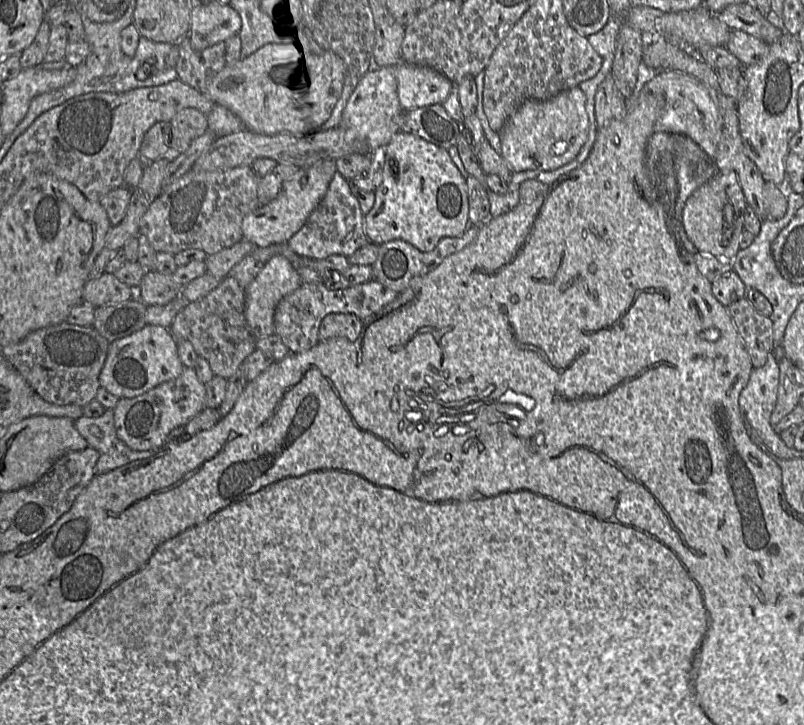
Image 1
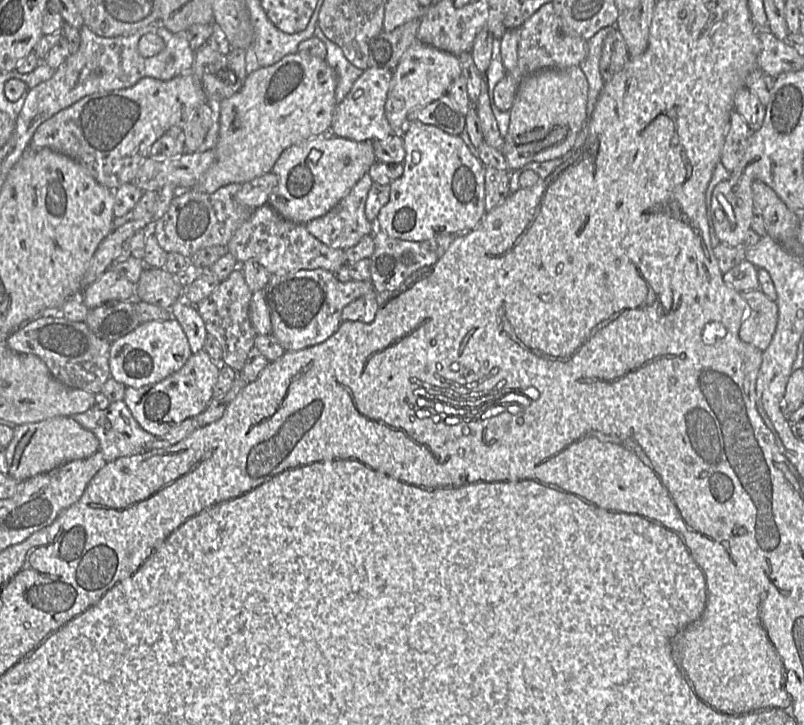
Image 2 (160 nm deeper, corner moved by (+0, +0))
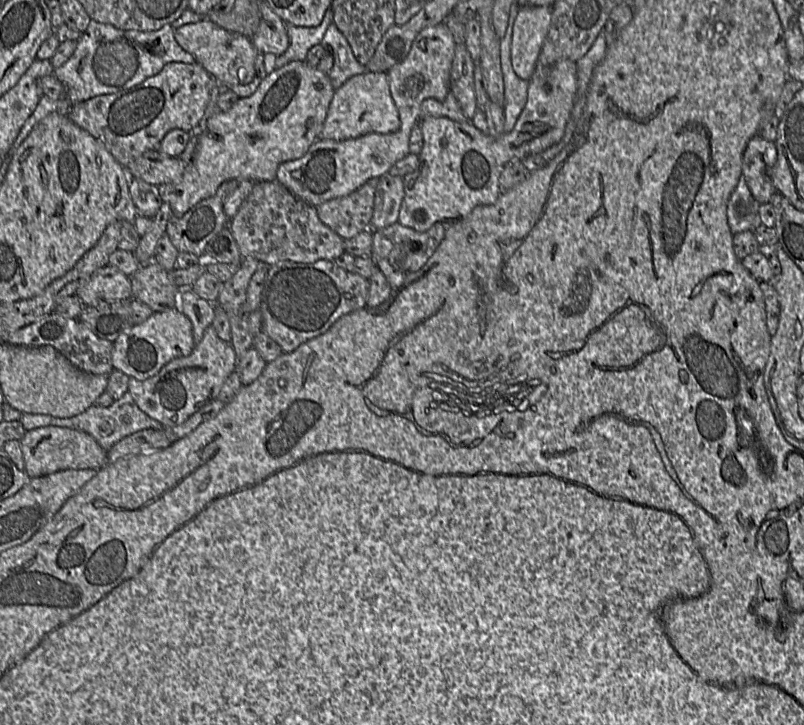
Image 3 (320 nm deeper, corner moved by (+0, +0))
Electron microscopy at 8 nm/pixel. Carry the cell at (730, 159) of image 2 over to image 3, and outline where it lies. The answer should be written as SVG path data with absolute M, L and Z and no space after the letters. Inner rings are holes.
M760 135L753 136L743 153L742 176L744 177L753 198L760 204L770 203L771 198L779 193L770 178L770 171L777 161L777 149L773 141L768 141Z

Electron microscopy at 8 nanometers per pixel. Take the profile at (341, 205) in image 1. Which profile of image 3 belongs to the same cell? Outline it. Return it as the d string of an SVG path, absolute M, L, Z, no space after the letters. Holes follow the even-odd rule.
M371 178L347 196L329 200L317 207L320 221L343 240L370 228L378 178Z

